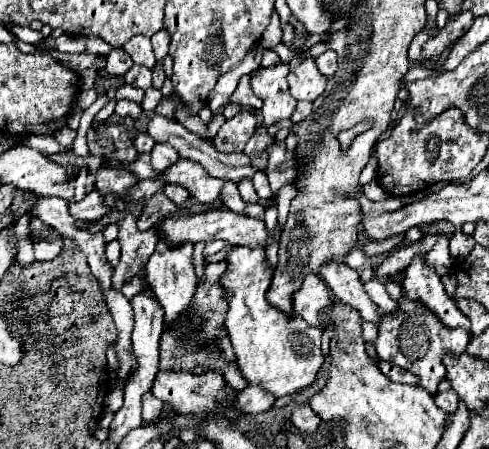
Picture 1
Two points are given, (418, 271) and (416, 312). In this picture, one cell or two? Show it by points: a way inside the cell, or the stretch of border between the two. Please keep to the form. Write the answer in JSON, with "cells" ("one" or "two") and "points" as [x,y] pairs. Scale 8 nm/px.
{"cells":"two","points":[[403,292],[410,299],[421,301],[430,311],[433,311],[433,314],[437,315],[437,318],[441,319],[445,326],[452,329]]}

